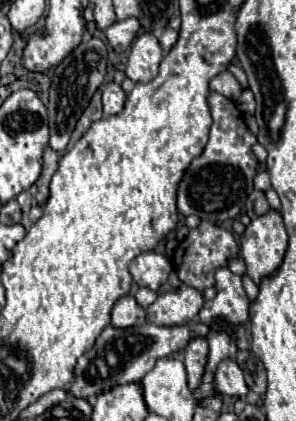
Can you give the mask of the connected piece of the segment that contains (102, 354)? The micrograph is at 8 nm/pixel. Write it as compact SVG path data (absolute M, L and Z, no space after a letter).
M145 323L139 327L129 327L129 329L115 329L115 327L105 327L103 333L97 337L93 349L83 353L75 365L73 371L73 381L69 387L69 393L75 399L91 399L97 397L113 385L125 385L125 383L137 383L149 369L153 369L155 361L159 357L167 357L175 351L185 349L189 339L193 337L205 337L209 331L207 325L195 323L195 325L181 325L181 327L157 327L153 323Z

